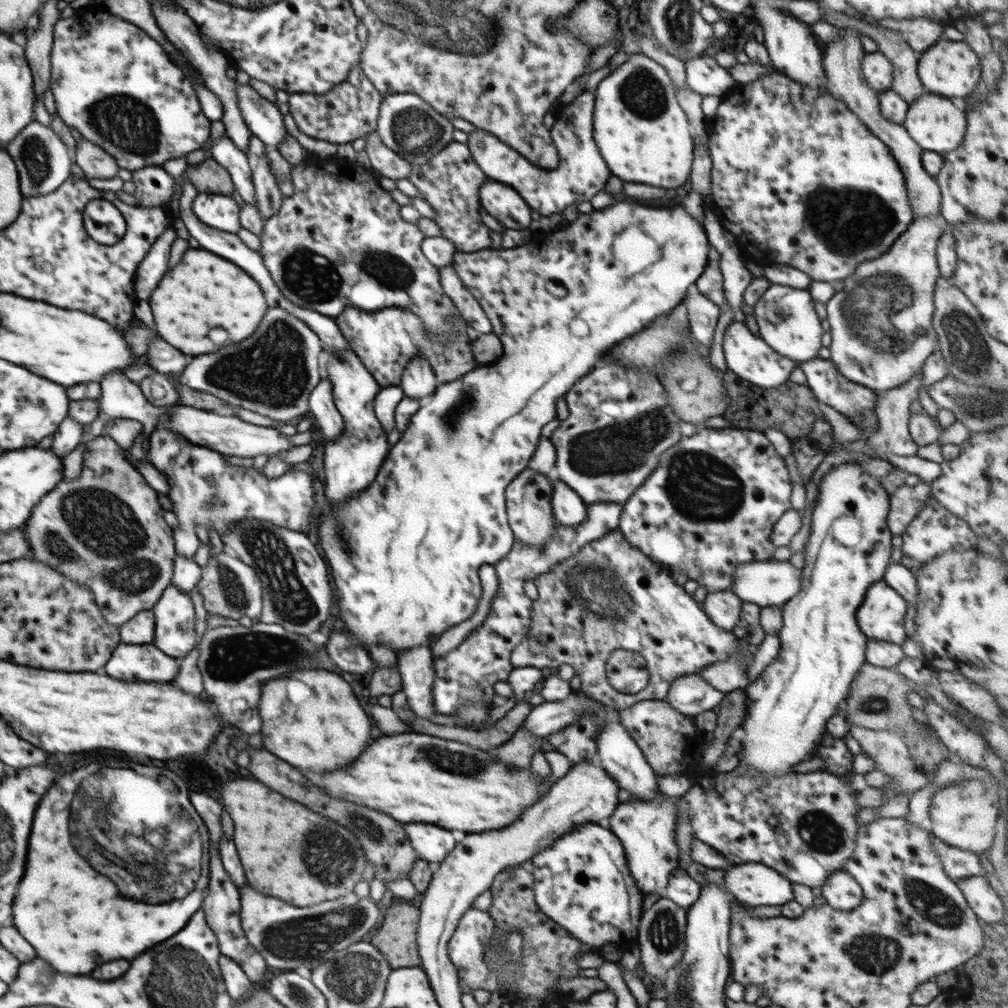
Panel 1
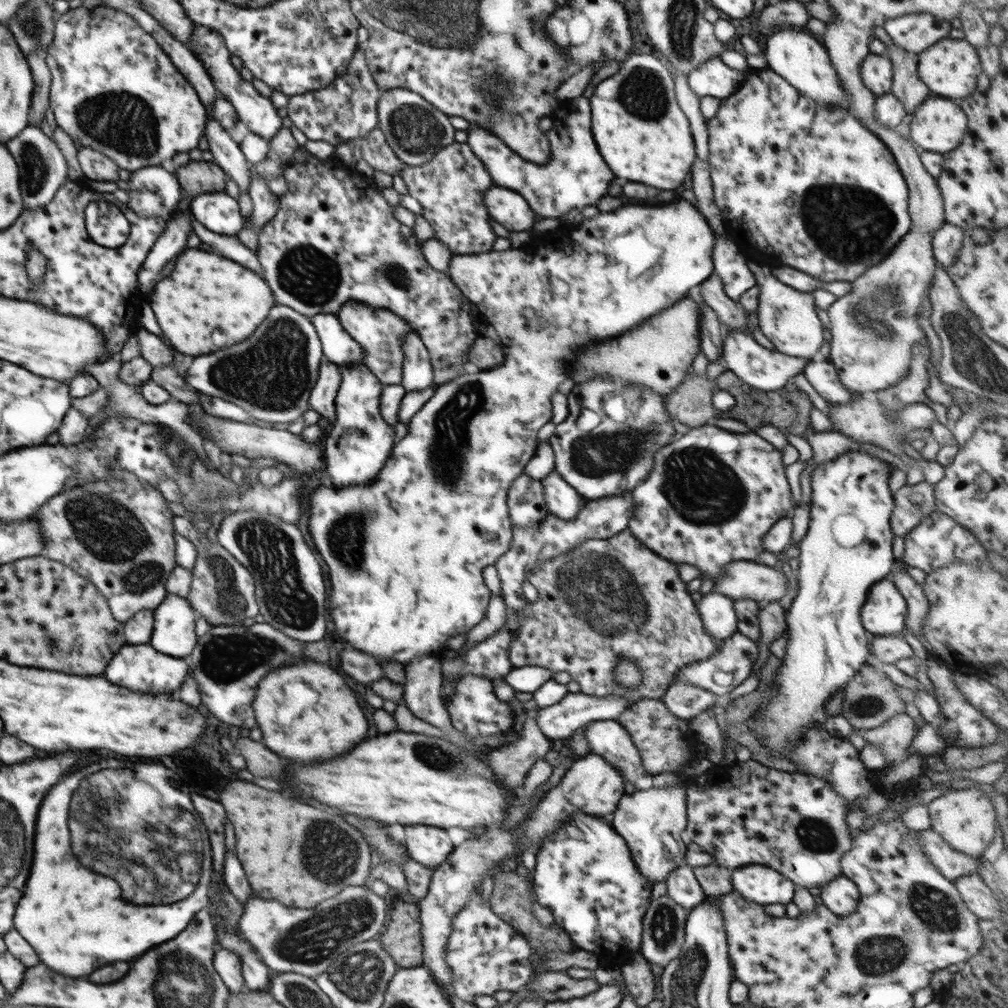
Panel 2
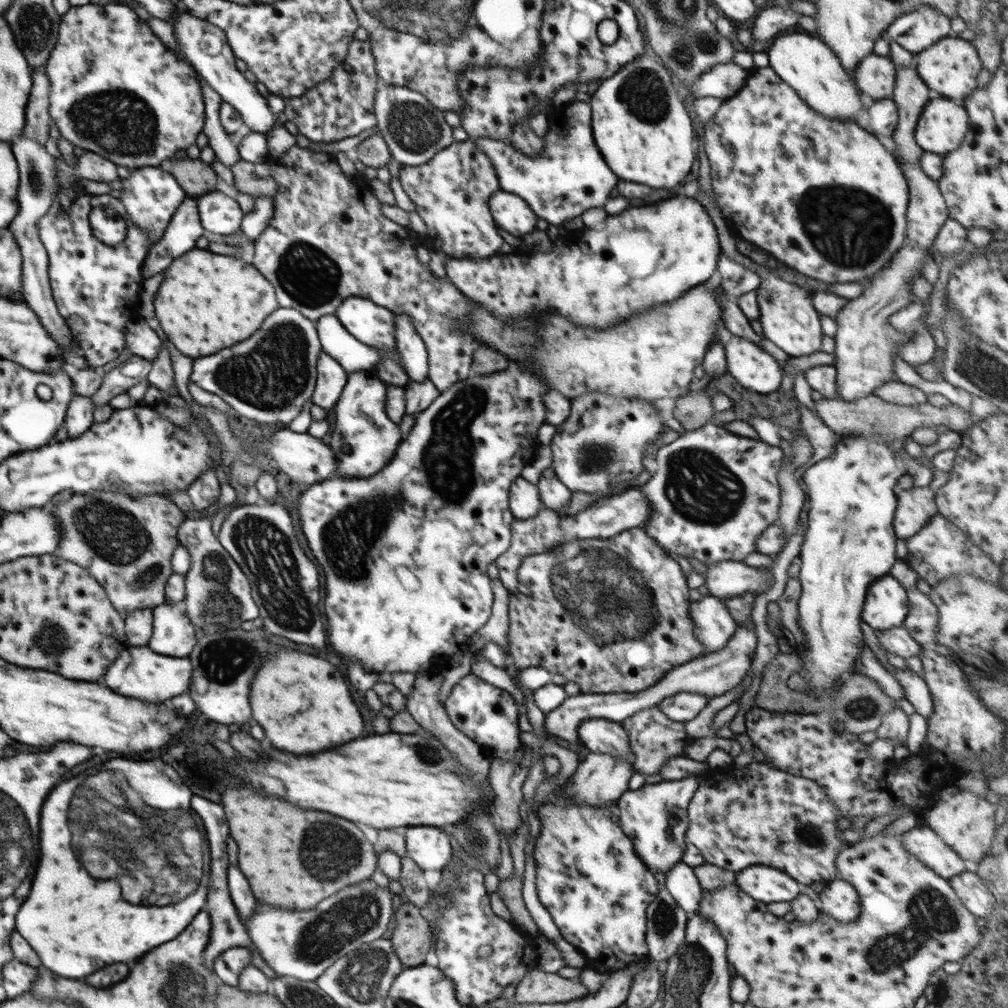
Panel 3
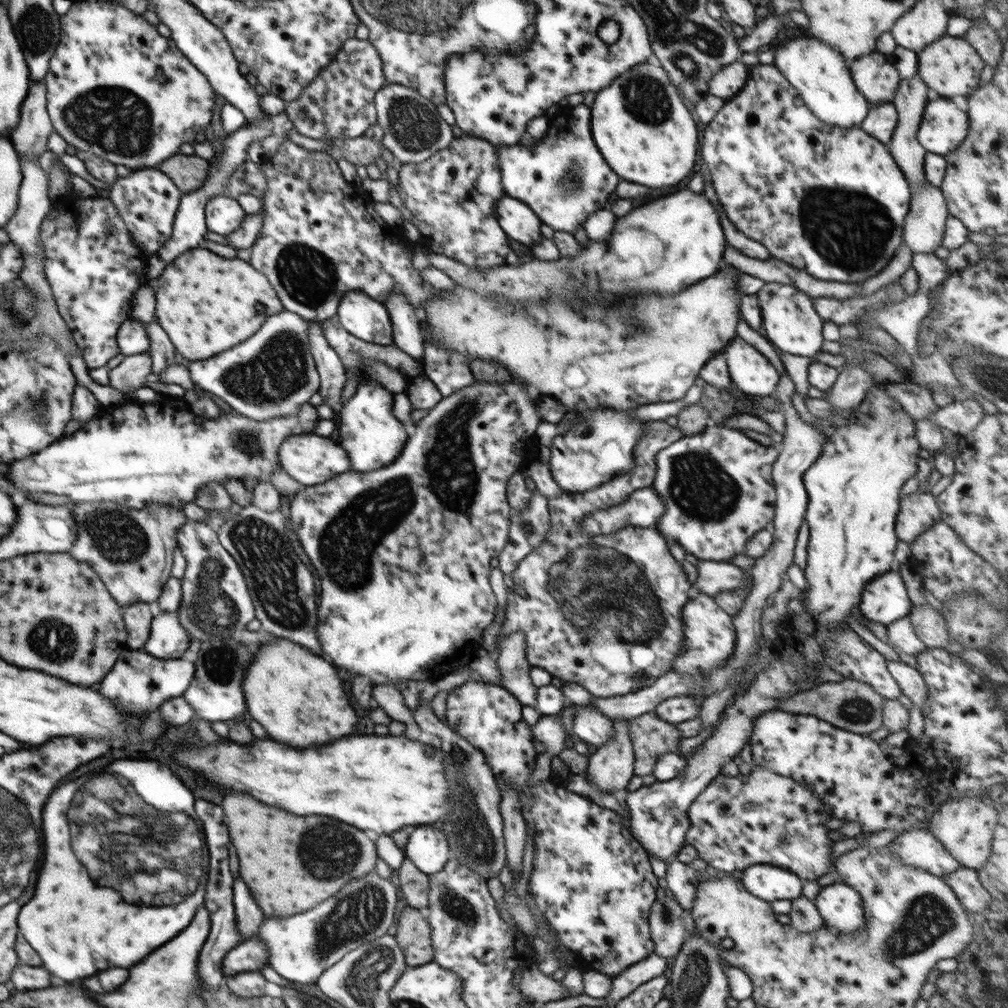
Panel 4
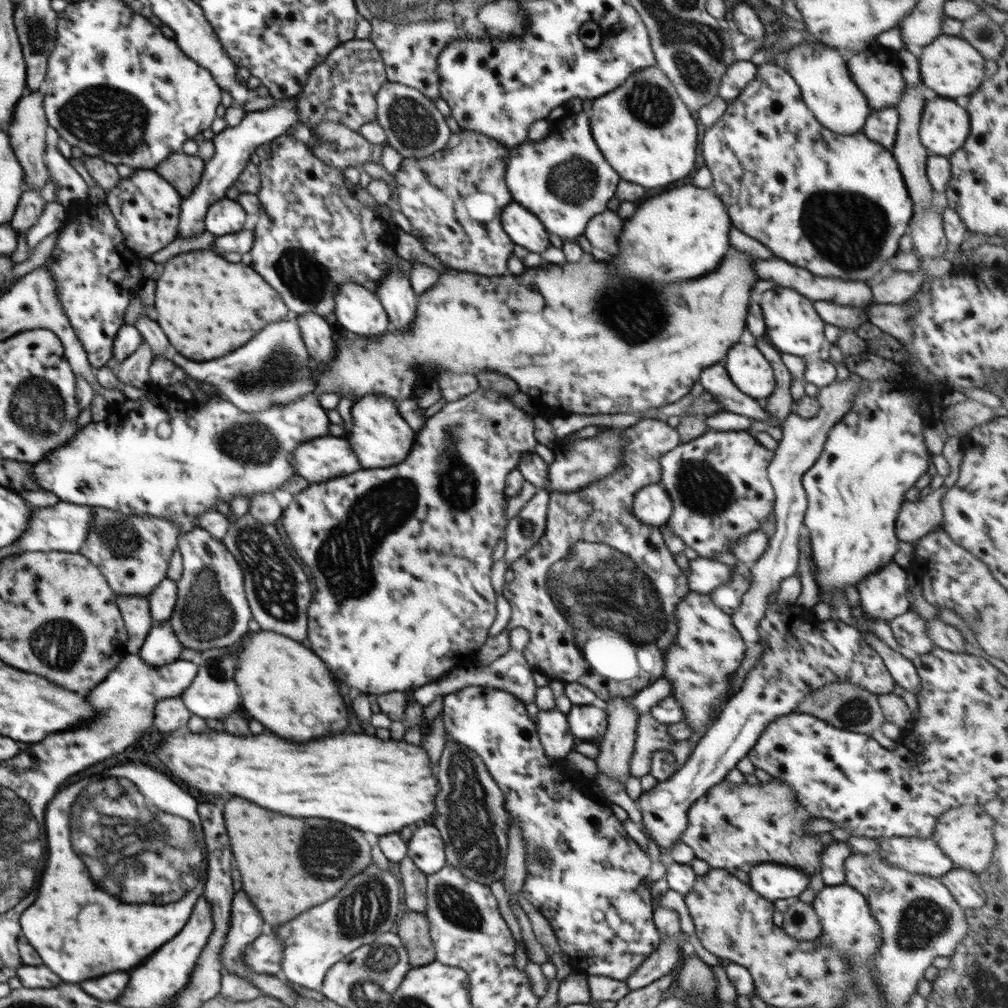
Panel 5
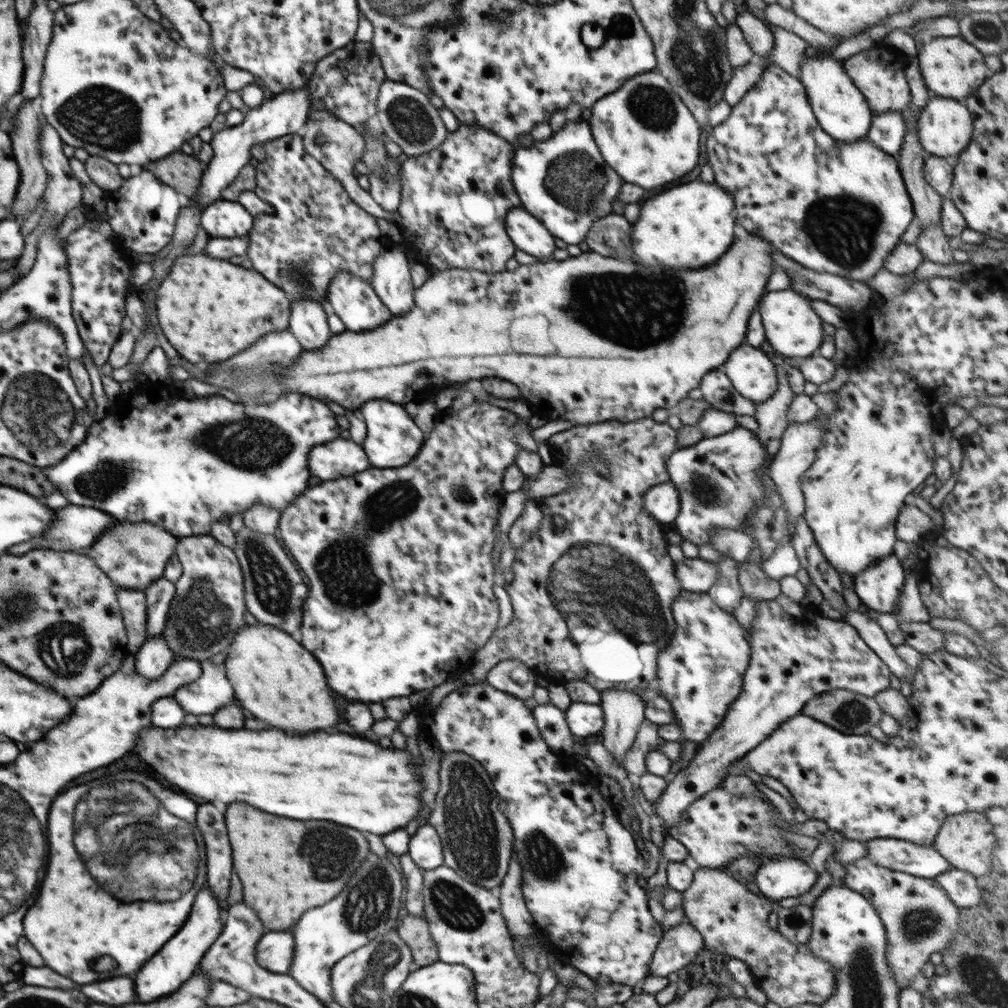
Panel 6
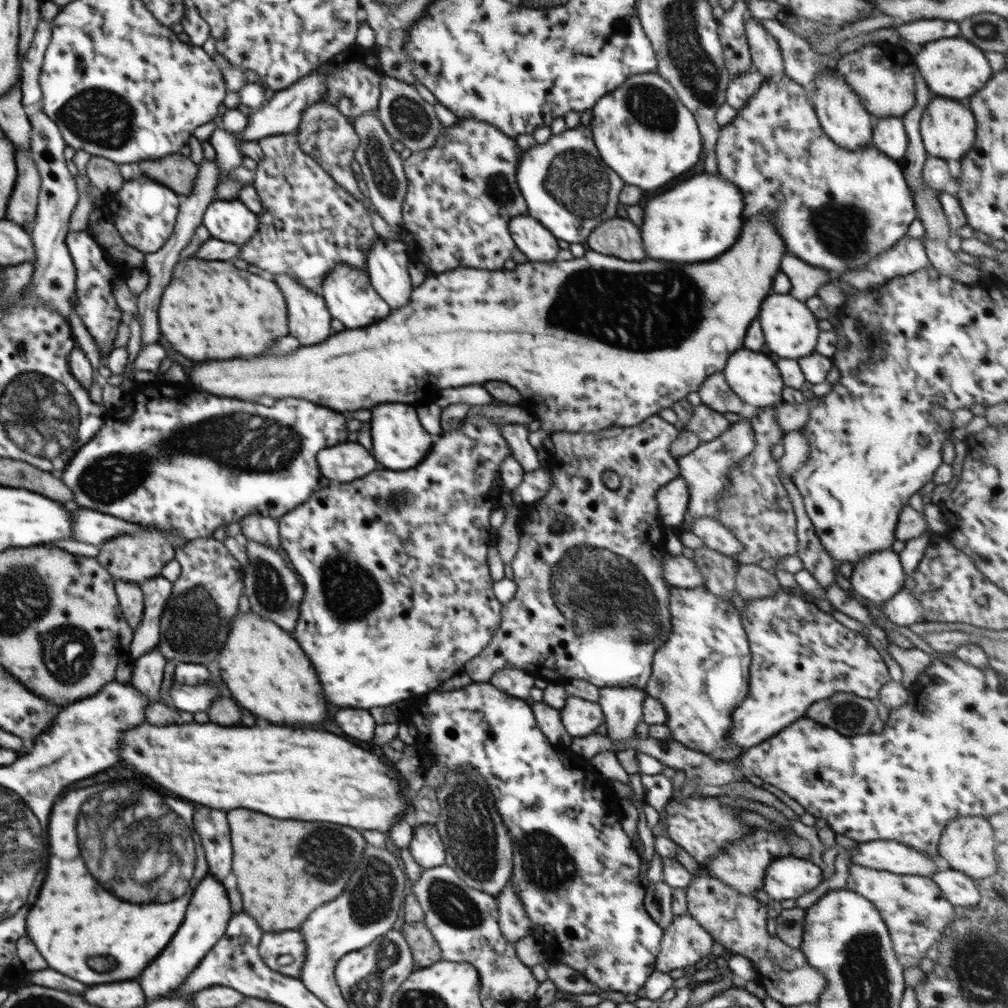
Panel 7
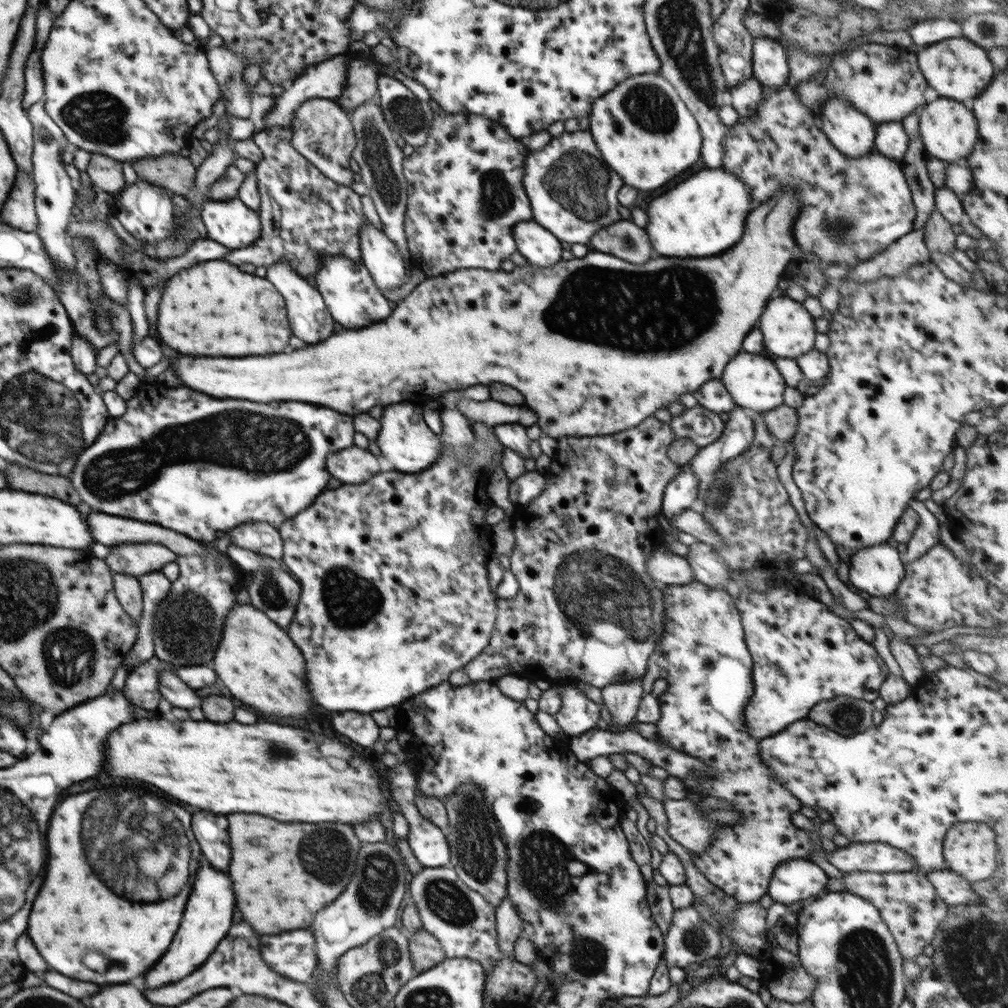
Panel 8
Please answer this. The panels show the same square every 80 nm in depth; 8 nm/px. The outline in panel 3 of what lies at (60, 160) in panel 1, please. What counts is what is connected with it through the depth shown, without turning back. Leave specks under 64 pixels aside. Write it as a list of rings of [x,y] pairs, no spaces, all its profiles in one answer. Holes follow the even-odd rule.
[[[23,135],[11,141],[14,156],[18,160],[18,168],[20,168],[20,192],[18,192],[18,202],[20,202],[20,210],[16,214],[16,218],[12,220],[12,224],[8,226],[12,231],[12,237],[18,240],[20,247],[22,262],[22,300],[29,305],[38,316],[41,325],[57,340],[59,344],[63,344],[66,348],[66,364],[71,370],[90,370],[90,365],[86,363],[83,356],[78,356],[76,350],[70,350],[71,330],[66,324],[62,315],[58,312],[57,304],[52,299],[50,282],[49,282],[49,256],[38,238],[38,220],[45,216],[51,207],[54,195],[57,192],[58,183],[55,172],[55,160],[58,158],[49,155],[37,140],[24,138]]]

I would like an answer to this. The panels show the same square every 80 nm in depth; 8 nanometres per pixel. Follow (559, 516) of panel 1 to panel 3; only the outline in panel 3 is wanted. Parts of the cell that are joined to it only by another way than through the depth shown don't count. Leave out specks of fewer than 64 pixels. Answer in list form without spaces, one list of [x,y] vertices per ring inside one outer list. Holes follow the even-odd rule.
[[[552,467],[542,472],[537,487],[542,504],[549,509],[561,513],[566,506],[570,506],[570,498],[574,493],[558,480]]]

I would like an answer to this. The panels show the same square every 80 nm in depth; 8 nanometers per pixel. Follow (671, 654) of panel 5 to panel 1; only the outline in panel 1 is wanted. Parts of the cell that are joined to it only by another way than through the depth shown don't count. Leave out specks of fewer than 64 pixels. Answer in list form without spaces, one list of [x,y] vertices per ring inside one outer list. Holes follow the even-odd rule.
[[[726,590],[708,592],[700,605],[715,626],[731,632],[740,620],[742,603],[732,591]]]

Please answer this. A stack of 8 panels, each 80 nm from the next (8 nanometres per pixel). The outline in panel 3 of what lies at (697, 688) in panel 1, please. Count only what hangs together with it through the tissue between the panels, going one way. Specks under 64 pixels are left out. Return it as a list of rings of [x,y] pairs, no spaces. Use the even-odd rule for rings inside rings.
[[[679,692],[664,698],[659,706],[668,719],[684,723],[693,720],[709,704],[710,699],[696,692]]]

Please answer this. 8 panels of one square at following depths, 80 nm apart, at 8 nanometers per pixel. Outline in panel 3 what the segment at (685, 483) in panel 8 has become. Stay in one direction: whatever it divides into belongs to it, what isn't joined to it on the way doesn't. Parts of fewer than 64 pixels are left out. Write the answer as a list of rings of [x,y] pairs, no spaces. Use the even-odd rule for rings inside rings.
[[[632,488],[620,495],[598,499],[586,510],[568,517],[559,516],[556,511],[542,505],[538,514],[524,520],[515,519],[511,524],[510,546],[495,560],[499,570],[499,579],[504,588],[512,595],[521,596],[517,590],[519,583],[517,570],[520,563],[533,554],[549,551],[552,547],[574,539],[600,539],[616,536],[628,529],[642,528],[650,518],[650,502],[642,496],[640,488]]]

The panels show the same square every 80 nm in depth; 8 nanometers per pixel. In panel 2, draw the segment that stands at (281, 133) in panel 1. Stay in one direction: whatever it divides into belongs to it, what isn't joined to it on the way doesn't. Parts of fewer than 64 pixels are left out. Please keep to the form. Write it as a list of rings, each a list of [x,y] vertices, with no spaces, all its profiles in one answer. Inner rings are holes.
[[[195,26],[190,37],[189,49],[207,70],[208,76],[220,96],[235,108],[239,120],[244,122],[254,134],[270,142],[278,130],[282,128],[283,118],[278,115],[277,108],[274,107],[270,98],[260,95],[250,81],[242,79],[239,69],[231,62],[231,52],[227,49],[224,37],[214,29]]]

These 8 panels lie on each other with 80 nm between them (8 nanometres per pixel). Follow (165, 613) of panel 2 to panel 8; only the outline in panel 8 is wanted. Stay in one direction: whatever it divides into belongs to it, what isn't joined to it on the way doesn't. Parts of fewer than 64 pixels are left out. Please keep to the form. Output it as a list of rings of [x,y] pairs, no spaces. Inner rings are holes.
[[[153,656],[127,674],[123,693],[134,707],[146,711],[157,709],[161,699],[159,672],[163,665],[162,660]]]

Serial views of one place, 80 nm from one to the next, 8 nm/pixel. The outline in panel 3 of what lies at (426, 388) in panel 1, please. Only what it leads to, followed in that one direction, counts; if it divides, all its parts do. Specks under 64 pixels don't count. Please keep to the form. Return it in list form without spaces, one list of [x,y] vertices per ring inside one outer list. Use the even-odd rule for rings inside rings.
[[[395,313],[395,339],[398,354],[404,362],[406,381],[424,382],[428,379],[428,352],[413,320],[406,313]]]

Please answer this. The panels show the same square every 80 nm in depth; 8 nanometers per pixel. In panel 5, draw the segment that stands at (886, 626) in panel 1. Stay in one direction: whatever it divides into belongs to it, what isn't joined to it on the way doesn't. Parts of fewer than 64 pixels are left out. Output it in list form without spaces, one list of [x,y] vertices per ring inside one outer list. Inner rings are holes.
[[[893,560],[885,567],[871,572],[857,584],[863,612],[887,623],[907,613],[911,604],[908,599],[906,576],[908,570]]]

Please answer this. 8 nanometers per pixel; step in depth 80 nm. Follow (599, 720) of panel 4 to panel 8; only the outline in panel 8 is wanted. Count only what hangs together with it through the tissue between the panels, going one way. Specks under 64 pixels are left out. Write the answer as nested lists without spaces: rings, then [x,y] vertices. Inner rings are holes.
[[[564,682],[557,689],[562,704],[555,716],[560,729],[567,736],[580,736],[598,728],[598,721],[601,719],[600,708],[578,690],[576,682]]]

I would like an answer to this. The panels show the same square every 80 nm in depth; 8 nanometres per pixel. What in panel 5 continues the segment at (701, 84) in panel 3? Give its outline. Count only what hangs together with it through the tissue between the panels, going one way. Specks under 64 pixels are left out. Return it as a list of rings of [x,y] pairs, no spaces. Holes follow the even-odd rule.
[[[734,61],[728,65],[727,73],[721,78],[719,96],[727,103],[734,102],[746,85],[756,78],[757,66],[751,61]]]

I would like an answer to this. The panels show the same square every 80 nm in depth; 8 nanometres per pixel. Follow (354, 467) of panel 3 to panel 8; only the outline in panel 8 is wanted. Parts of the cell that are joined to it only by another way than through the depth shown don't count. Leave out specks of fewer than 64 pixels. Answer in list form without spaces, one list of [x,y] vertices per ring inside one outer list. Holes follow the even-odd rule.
[[[394,403],[385,405],[382,424],[376,443],[382,456],[393,464],[396,471],[415,474],[435,464],[441,455],[443,444],[440,436],[432,432],[423,415],[423,406],[415,403]]]

